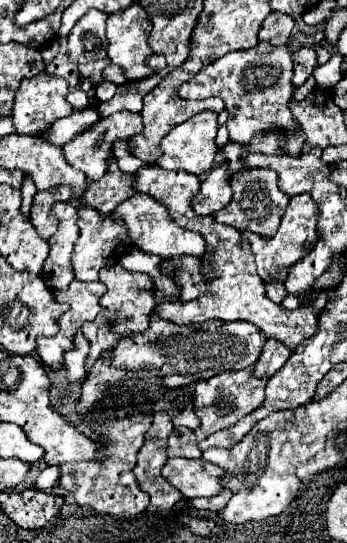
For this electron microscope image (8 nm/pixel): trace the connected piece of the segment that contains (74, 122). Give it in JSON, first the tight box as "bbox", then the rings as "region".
{"bbox":[43,108,99,142],"region":[[[87,108],[87,110],[81,110],[81,112],[73,112],[71,116],[63,118],[61,122],[55,122],[51,126],[51,132],[43,134],[43,138],[47,142],[71,142],[71,138],[75,138],[83,128],[89,128],[93,126],[95,122],[99,120],[99,114],[95,108]]]}

